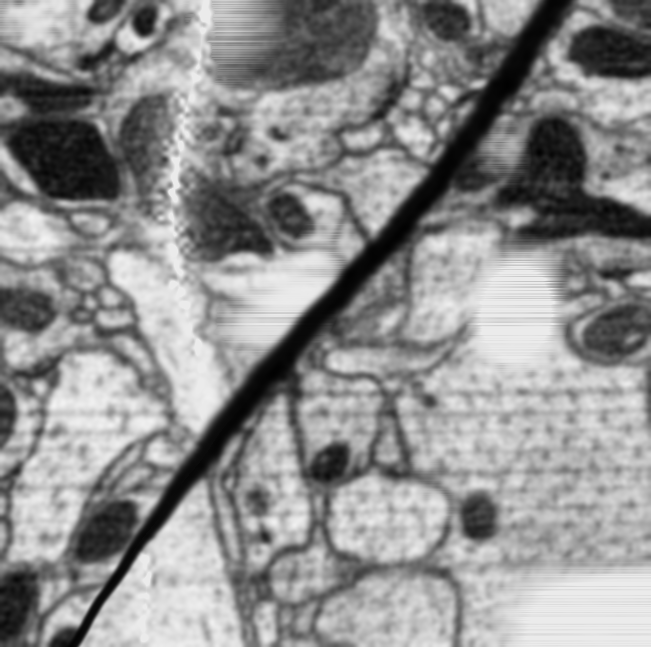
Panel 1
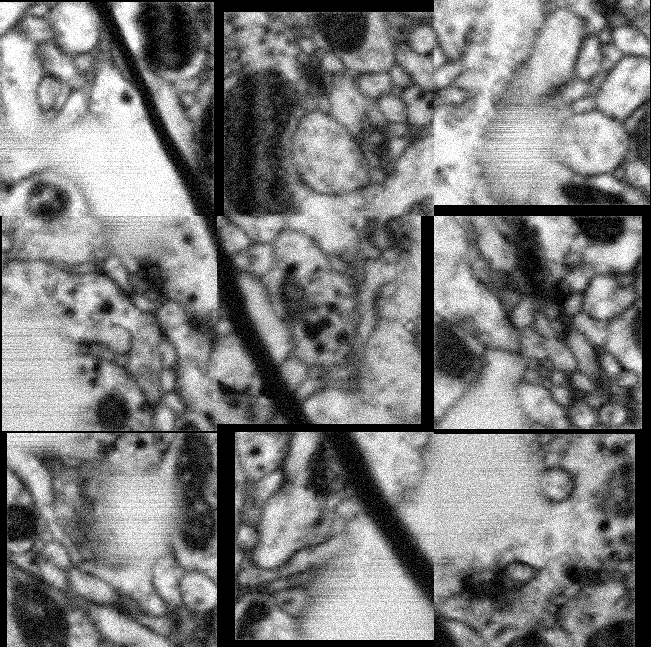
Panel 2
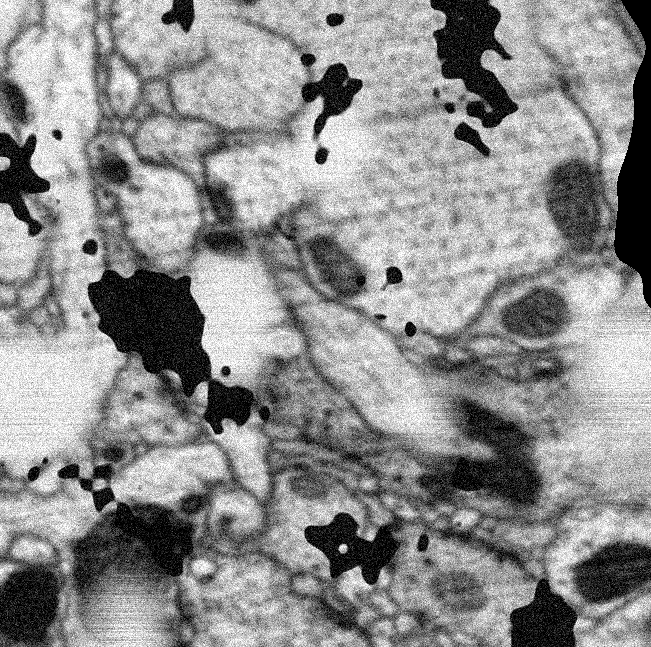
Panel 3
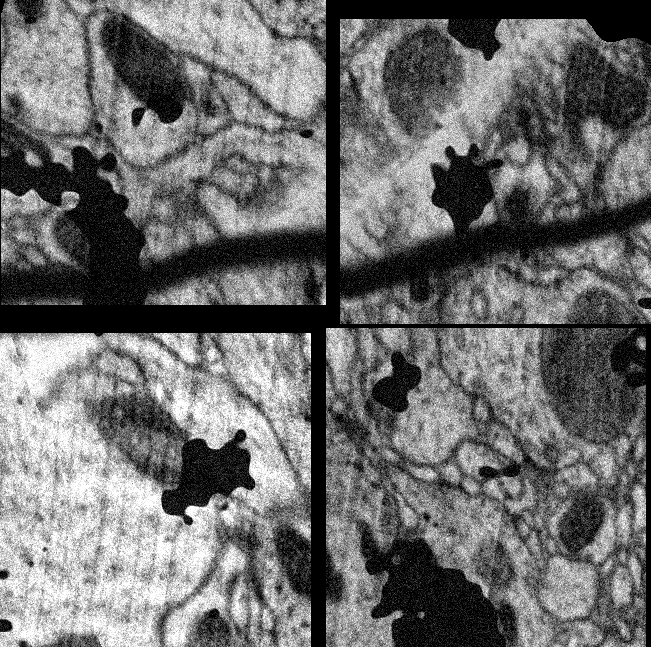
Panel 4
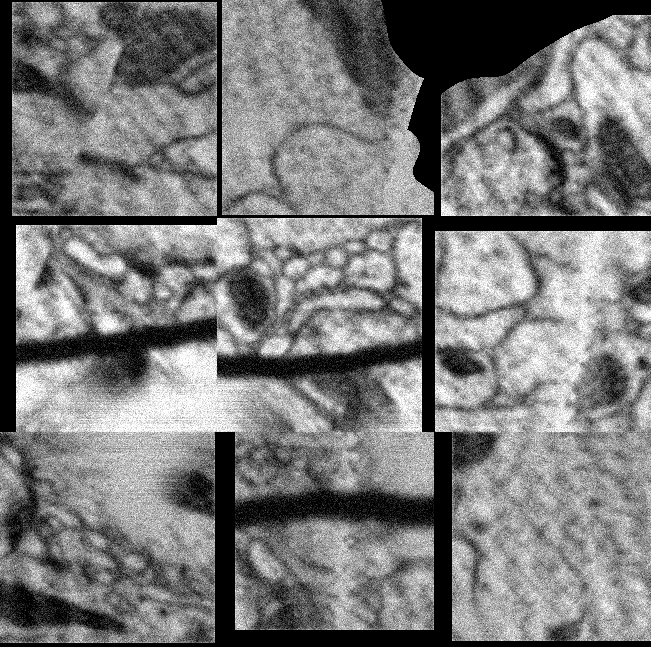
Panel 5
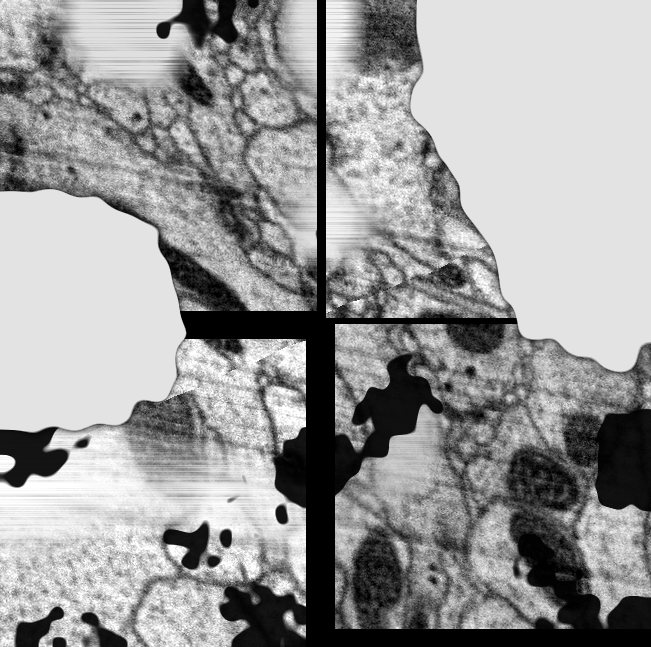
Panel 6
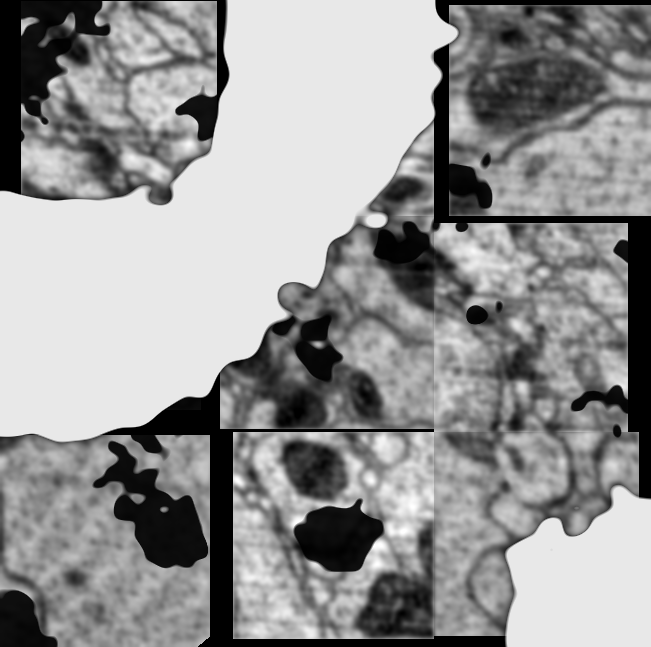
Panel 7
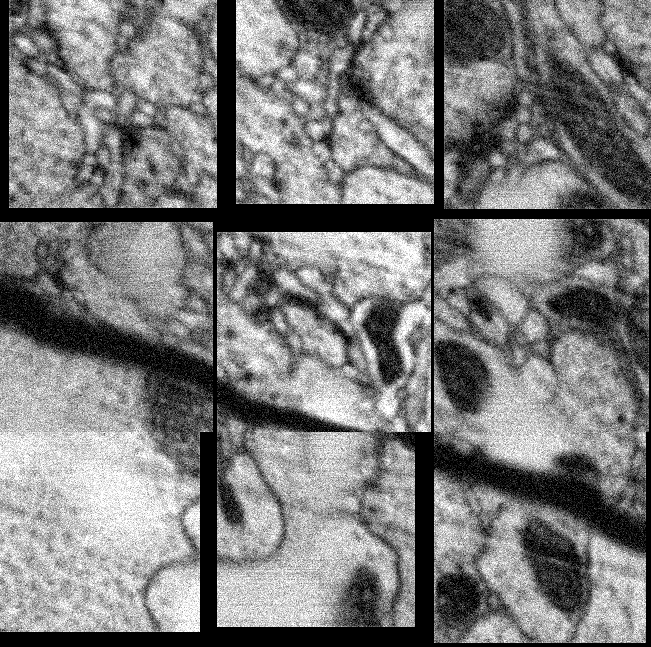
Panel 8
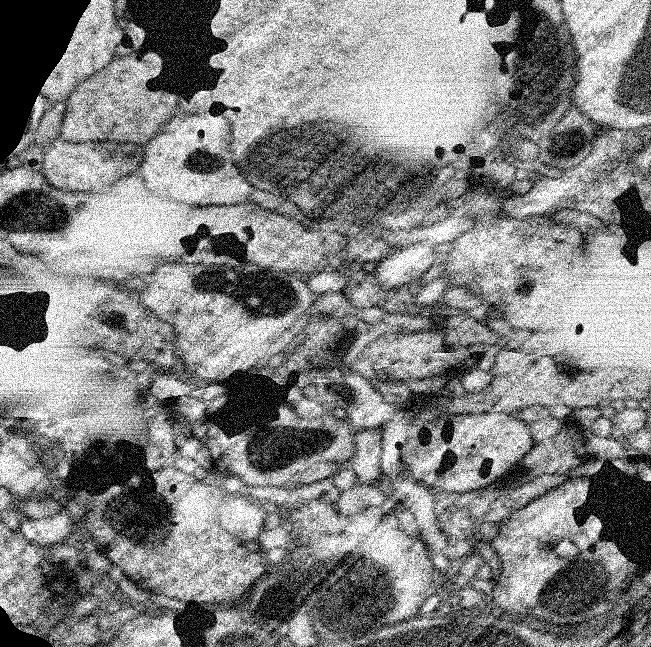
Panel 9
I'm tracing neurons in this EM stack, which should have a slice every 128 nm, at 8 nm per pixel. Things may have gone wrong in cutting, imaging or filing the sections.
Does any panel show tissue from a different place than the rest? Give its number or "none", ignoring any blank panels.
2

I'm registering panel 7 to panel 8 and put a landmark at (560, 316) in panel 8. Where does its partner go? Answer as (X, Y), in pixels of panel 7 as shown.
(402, 204)

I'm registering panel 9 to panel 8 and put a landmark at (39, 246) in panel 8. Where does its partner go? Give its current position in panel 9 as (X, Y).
(609, 175)

